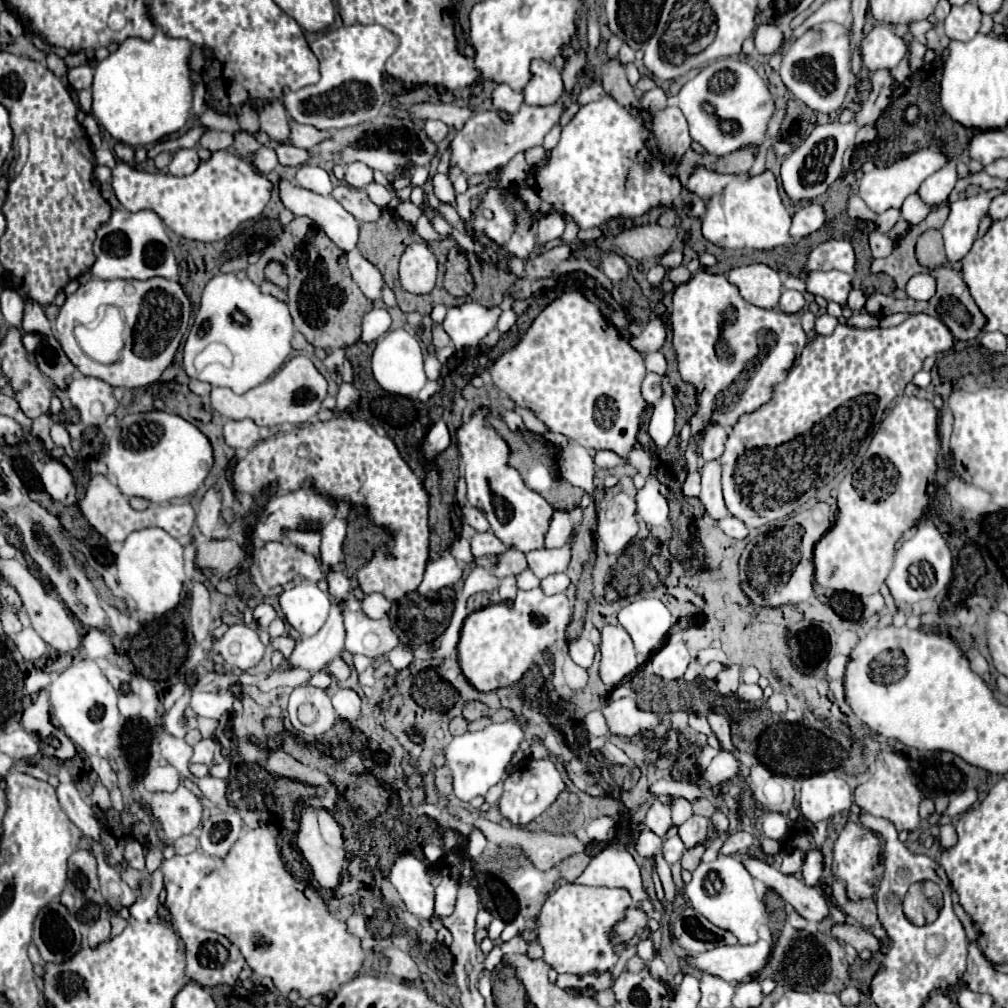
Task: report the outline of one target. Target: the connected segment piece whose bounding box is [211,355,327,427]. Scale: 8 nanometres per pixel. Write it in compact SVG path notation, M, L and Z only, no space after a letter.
M297 355L289 359L279 373L269 377L263 385L257 385L255 389L235 395L233 391L215 387L211 391L211 405L217 413L221 413L227 419L253 419L261 427L277 427L283 423L299 425L307 423L317 417L323 399L327 397L327 379L317 371L313 361L305 355Z

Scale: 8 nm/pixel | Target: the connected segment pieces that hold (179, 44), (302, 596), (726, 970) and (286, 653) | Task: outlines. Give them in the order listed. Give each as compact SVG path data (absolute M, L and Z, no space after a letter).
M157 27L157 33L153 39L145 41L139 37L129 37L123 43L119 43L115 53L111 53L107 59L97 63L95 77L93 77L93 109L91 111L97 117L97 121L111 133L111 137L115 137L125 145L139 147L139 145L157 143L163 137L185 129L191 117L193 89L195 89L195 81L189 77L193 73L189 65L191 51L193 51L191 41L169 37Z
M301 583L279 595L285 619L301 633L315 635L329 615L329 595L317 583Z
M759 939L751 945L725 945L707 953L693 955L689 963L703 973L715 973L717 977L723 977L729 983L741 983L767 965L771 949L773 945L769 941Z
M280 636L272 639L272 645L283 655L283 659L289 659L291 653L293 653L296 642L290 636Z

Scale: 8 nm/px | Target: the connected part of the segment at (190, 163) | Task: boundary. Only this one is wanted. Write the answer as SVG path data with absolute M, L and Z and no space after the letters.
M179 149L177 153L173 153L171 163L169 163L169 173L175 177L181 175L191 175L195 173L199 167L199 155L197 149Z

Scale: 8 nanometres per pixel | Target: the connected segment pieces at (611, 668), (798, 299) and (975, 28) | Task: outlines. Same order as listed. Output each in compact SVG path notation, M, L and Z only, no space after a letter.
M603 627L601 629L601 661L599 661L599 677L605 685L619 685L629 673L637 671L639 663L635 659L635 649L629 633L623 627Z
M785 289L779 299L779 309L785 313L799 313L805 307L805 297L801 291Z
M965 3L961 7L951 7L951 13L945 19L945 33L951 41L969 41L979 33L981 27L981 11Z

